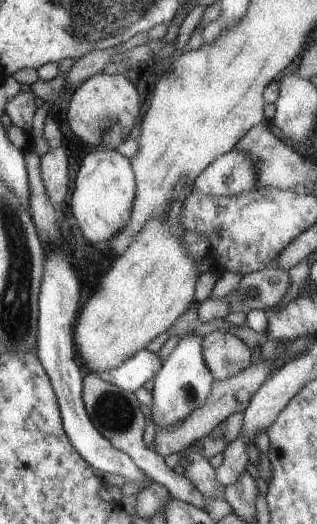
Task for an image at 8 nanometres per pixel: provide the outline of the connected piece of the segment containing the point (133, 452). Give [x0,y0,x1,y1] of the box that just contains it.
[82,374,206,508]

